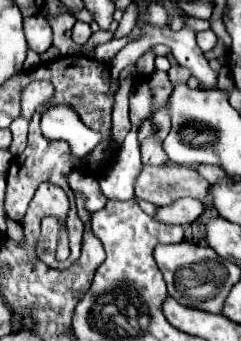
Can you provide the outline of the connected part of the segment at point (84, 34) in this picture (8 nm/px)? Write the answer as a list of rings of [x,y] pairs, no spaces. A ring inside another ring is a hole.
[[[76,21],[74,29],[72,29],[72,39],[82,45],[82,43],[86,43],[90,39],[90,35],[92,35],[90,25],[88,23],[82,23],[82,21]]]

